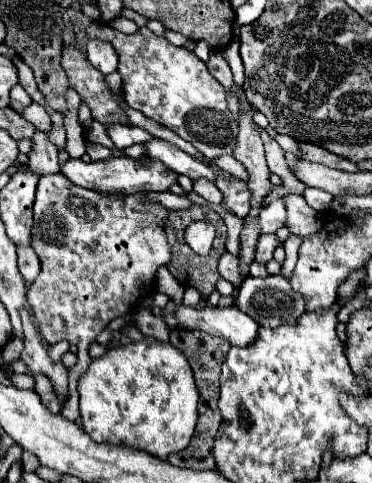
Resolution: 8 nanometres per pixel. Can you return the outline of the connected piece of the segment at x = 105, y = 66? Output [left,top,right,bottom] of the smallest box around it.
[86,40,118,74]

